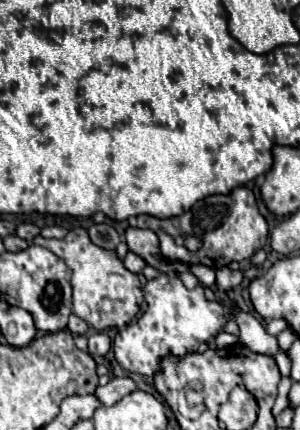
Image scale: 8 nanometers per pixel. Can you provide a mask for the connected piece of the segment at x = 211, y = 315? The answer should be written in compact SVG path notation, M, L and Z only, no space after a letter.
M166 273L146 283L144 299L148 303L148 309L142 313L142 317L138 317L136 323L118 331L112 351L122 369L146 377L154 377L156 373L160 373L164 357L174 355L182 359L184 355L194 353L200 343L216 337L224 329L224 325L234 319L234 311L230 309L230 305L222 305L204 297L202 285L190 291L178 277Z

